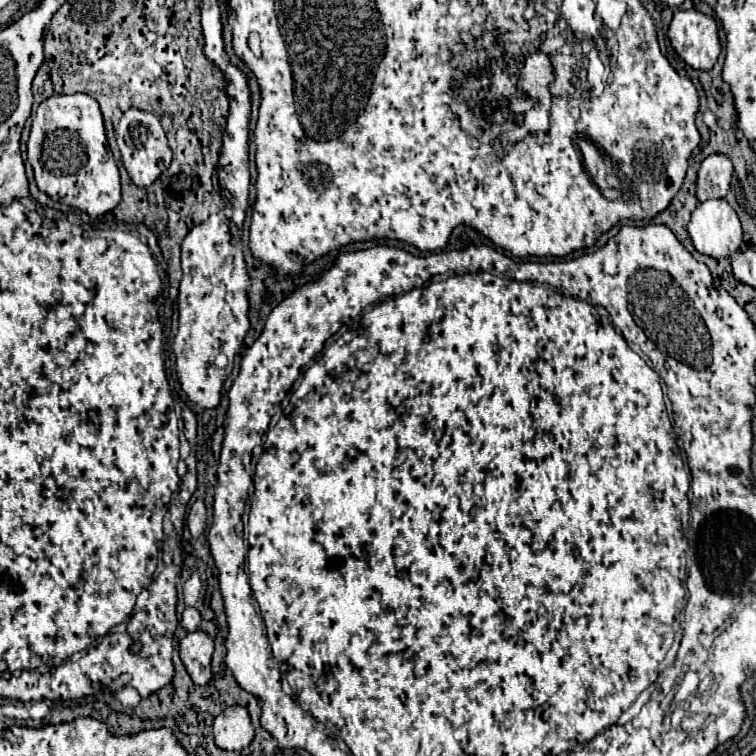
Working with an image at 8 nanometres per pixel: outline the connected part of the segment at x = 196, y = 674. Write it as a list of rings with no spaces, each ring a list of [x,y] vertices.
[[[204,631],[188,633],[180,641],[180,659],[192,677],[194,685],[206,685],[212,677],[210,659],[214,653],[214,641]]]

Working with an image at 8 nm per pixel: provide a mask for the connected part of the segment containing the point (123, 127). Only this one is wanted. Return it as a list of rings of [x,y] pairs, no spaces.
[[[128,109],[120,119],[120,125],[116,129],[116,139],[118,139],[120,153],[122,153],[122,163],[130,179],[138,187],[152,185],[160,177],[160,173],[168,169],[172,161],[172,151],[170,151],[166,133],[154,113],[140,111],[140,109]]]

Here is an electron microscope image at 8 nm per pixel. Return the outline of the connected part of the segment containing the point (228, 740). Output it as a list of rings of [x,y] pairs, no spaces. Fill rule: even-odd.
[[[232,705],[226,707],[214,719],[214,741],[224,751],[236,751],[250,745],[254,739],[254,727],[246,707]]]

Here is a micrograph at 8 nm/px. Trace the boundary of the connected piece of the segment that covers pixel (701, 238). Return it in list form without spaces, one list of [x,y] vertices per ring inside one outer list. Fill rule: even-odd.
[[[726,199],[698,203],[688,223],[688,235],[698,253],[720,259],[732,257],[742,245],[742,227]]]

